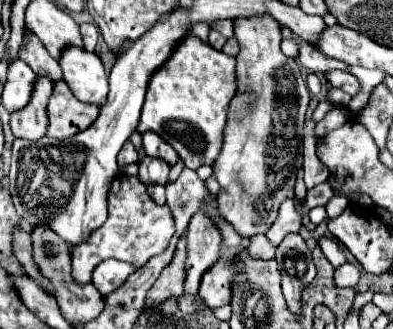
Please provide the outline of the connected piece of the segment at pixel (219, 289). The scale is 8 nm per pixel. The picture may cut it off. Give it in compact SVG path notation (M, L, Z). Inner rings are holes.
M235 256L227 258L227 260L219 260L213 268L209 268L201 280L199 286L199 298L203 300L203 304L211 310L229 304L231 298L231 278L235 276L237 268L235 262L239 262Z

